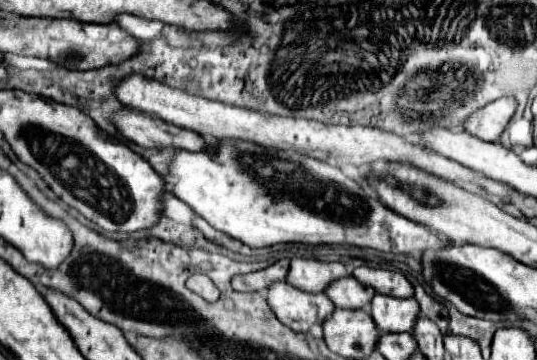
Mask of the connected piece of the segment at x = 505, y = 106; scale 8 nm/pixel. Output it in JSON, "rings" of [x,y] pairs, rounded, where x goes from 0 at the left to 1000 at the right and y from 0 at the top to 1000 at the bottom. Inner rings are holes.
{"rings":[[[957,269],[924,275],[920,286],[909,286],[905,297],[890,303],[868,331],[868,364],[901,392],[927,392],[957,314],[961,314]]]}

